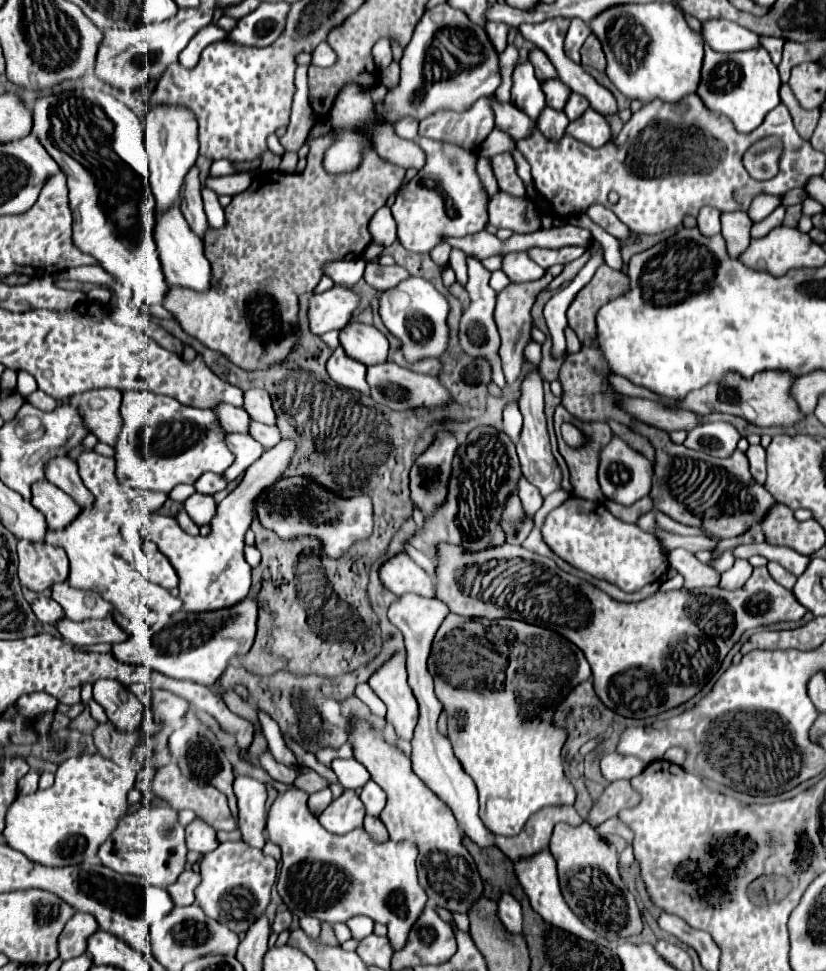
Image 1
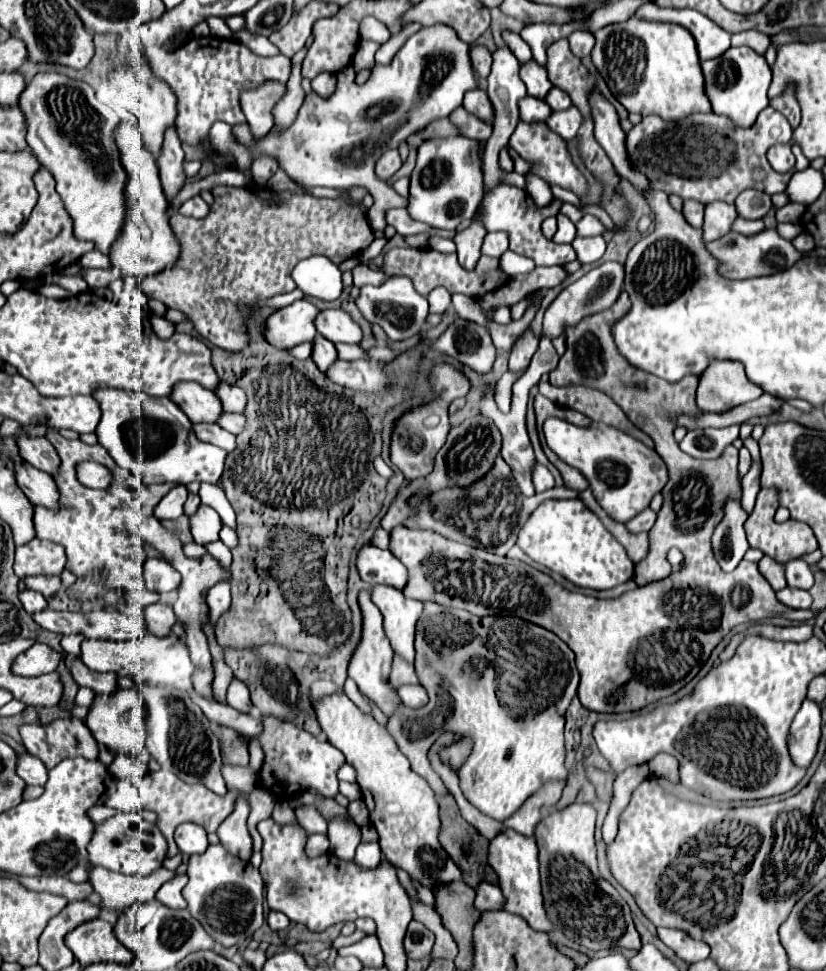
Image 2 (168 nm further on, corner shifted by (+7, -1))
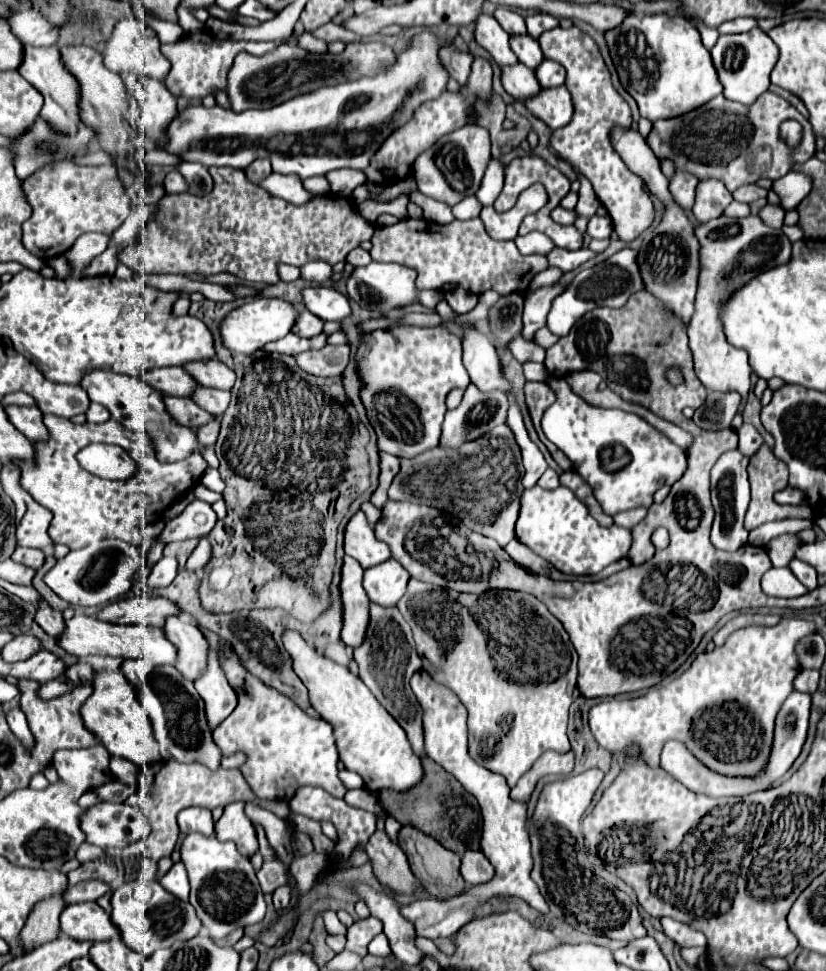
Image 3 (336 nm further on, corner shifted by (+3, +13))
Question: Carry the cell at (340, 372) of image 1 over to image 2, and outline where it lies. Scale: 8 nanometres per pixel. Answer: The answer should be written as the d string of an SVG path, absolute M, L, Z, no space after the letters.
M315 335L311 359L315 361L315 365L317 365L321 371L327 371L327 367L337 359L337 353L335 353L333 343L327 341L327 339L323 339L321 335Z

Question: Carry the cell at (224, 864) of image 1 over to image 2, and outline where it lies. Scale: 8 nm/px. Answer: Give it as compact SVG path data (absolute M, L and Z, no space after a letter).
M209 845L205 853L189 857L187 877L189 877L189 881L187 881L185 889L183 889L183 897L187 901L189 913L223 947L237 945L239 941L247 939L249 935L253 935L263 925L263 921L265 921L263 919L263 907L261 907L263 905L263 879L261 879L259 871L251 863L227 853L221 845Z

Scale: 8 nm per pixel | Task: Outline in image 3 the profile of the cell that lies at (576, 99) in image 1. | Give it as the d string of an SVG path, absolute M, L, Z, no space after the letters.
M545 59L545 61L537 67L535 75L537 75L537 81L541 83L543 89L565 85L565 69L563 69L559 63L555 63L555 61Z

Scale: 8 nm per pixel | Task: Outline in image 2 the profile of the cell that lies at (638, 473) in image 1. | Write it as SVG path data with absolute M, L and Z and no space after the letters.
M551 417L543 423L543 435L547 447L561 461L581 471L581 475L589 481L589 489L593 491L597 503L611 519L619 523L627 523L647 509L653 495L659 493L669 481L663 459L653 449L617 427L597 421L593 421L589 427L575 427L563 419Z

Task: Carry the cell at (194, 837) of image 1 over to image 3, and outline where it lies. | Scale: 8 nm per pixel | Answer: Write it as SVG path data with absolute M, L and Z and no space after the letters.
M187 807L179 813L179 829L183 835L199 831L203 835L213 835L211 811L205 807Z

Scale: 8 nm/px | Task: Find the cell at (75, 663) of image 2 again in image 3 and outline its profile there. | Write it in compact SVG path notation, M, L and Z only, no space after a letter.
M45 601L39 605L39 609L37 609L37 613L35 613L35 621L39 623L39 627L41 627L47 635L51 635L51 637L55 637L55 639L63 637L65 621L63 621L63 617L61 617L61 611L51 609Z

